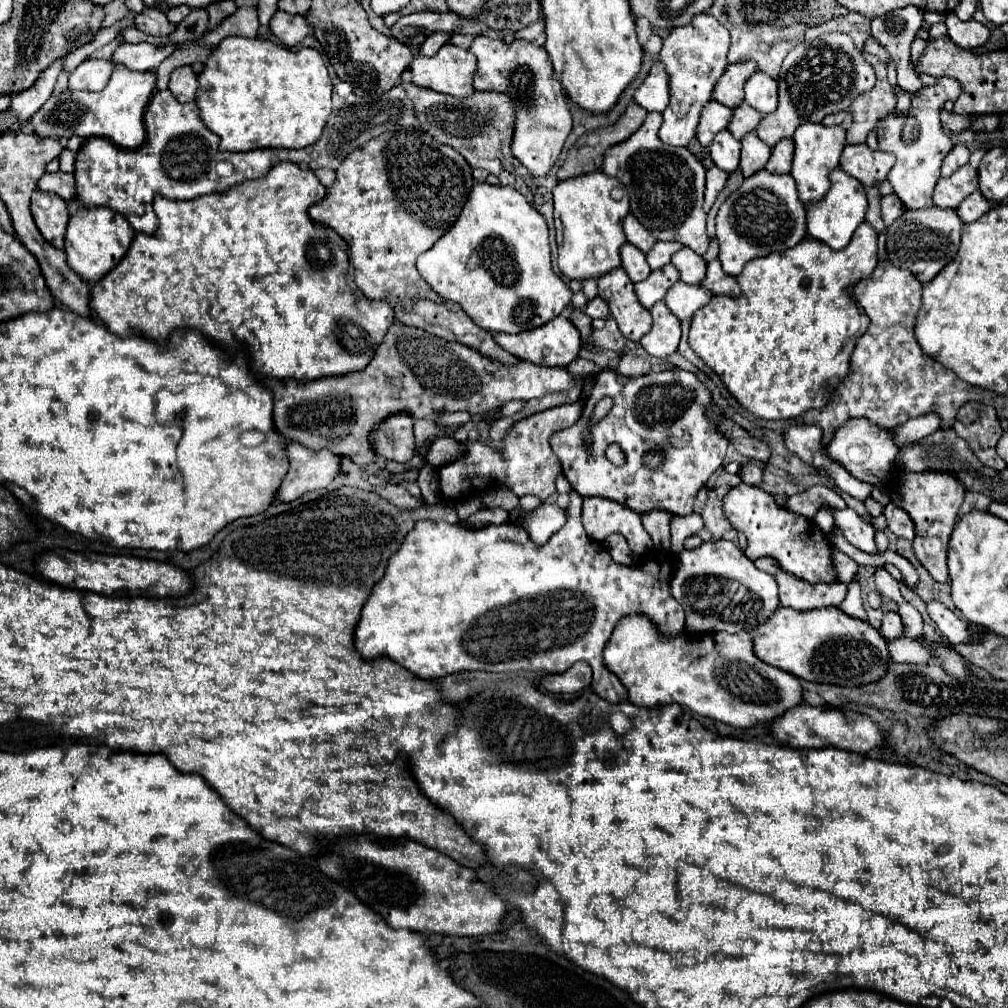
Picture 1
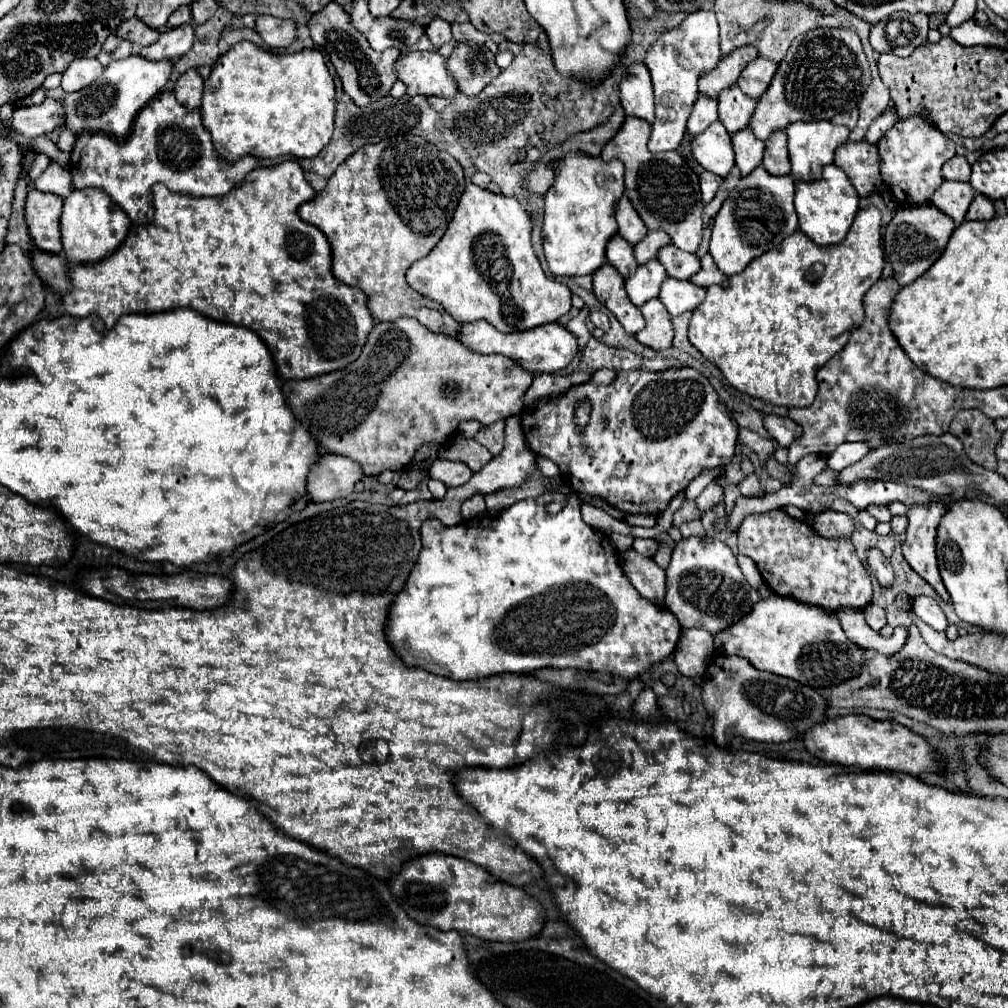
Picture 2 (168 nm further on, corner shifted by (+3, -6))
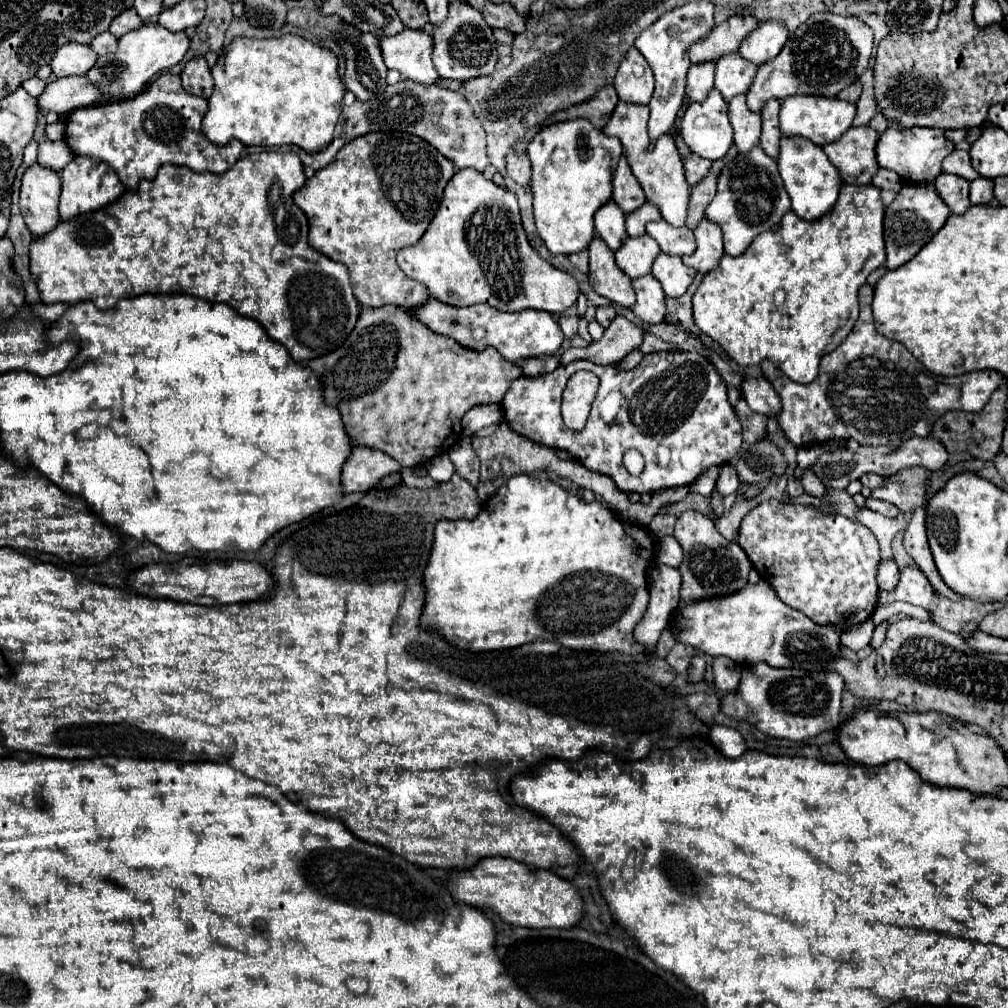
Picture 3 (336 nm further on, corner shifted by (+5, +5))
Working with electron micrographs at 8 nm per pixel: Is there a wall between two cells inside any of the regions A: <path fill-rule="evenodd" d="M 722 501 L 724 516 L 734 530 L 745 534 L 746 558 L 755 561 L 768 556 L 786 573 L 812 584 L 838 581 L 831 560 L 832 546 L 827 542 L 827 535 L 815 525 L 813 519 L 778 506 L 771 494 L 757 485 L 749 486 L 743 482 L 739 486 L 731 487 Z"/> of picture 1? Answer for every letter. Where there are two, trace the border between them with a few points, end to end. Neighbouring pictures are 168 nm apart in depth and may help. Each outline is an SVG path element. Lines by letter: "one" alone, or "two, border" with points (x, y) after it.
A: one

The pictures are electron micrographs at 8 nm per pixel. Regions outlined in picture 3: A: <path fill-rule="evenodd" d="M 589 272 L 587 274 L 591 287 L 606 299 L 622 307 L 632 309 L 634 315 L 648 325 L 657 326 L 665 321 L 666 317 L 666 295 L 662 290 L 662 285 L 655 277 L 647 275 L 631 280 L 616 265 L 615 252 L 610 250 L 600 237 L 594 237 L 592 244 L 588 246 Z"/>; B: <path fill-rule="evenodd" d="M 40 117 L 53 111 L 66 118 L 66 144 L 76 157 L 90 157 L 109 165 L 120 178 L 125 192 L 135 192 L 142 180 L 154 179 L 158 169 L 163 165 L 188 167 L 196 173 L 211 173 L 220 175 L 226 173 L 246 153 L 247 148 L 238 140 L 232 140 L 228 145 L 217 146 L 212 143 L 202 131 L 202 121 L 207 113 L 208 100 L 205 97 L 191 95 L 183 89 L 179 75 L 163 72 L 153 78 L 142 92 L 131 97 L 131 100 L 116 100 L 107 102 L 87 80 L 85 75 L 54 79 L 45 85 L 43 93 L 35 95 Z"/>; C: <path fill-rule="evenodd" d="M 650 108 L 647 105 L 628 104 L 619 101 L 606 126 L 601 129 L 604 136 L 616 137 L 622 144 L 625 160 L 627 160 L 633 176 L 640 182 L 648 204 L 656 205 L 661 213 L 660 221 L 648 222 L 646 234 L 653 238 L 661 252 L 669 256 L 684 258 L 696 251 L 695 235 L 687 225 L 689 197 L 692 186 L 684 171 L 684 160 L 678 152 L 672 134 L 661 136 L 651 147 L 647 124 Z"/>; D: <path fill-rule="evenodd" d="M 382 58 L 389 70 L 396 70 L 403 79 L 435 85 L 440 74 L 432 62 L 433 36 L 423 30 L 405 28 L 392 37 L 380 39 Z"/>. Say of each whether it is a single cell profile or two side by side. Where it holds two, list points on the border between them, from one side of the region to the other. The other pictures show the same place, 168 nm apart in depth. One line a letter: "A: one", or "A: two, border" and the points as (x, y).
A: two, border (632, 280), (631, 286), (635, 293), (635, 302), (631, 307)
B: two, border (103, 101), (74, 109), (64, 117)
C: two, border (662, 219), (672, 227), (684, 227)
D: one

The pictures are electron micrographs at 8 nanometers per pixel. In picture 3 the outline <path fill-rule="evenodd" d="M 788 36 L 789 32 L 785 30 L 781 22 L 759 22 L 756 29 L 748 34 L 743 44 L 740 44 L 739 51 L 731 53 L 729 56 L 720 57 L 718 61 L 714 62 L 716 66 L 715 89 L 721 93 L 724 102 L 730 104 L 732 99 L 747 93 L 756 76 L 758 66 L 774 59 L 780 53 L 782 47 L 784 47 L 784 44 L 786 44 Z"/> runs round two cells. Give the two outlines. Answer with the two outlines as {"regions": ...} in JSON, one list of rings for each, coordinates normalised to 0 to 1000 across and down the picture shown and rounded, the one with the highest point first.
{"regions":[[[[753,22],[750,29],[742,34],[737,44],[734,44],[734,57],[750,65],[761,63],[774,53],[782,39],[781,32],[775,22]]],[[[732,52],[714,57],[708,63],[710,65],[709,88],[715,92],[715,96],[721,103],[731,95],[741,92],[752,68],[752,65],[736,59]]]]}

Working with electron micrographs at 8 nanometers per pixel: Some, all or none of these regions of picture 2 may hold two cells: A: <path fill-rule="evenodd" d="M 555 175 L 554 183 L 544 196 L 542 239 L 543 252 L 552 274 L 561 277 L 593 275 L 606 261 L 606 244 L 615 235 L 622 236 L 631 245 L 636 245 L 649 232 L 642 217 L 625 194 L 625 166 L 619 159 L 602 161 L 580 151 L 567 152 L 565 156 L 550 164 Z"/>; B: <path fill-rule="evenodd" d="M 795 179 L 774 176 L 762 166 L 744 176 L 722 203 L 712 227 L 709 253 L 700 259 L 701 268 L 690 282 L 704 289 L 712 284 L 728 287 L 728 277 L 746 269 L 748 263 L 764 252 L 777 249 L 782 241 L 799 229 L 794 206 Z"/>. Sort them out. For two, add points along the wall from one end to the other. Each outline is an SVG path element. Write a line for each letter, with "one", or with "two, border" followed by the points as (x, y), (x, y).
A: two, border (624, 192), (617, 201), (614, 214), (617, 234)
B: two, border (709, 252), (717, 267), (727, 277)

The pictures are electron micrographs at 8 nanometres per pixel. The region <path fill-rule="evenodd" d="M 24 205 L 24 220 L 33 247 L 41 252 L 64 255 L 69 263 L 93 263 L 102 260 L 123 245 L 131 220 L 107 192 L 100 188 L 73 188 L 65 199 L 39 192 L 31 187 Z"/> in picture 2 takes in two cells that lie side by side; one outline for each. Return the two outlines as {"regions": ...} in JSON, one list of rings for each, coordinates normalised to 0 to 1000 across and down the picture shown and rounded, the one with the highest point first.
{"regions":[[[[31,186],[24,203],[24,218],[33,245],[41,250],[63,253],[60,230],[60,213],[63,197],[60,194],[39,190]]],[[[72,187],[63,197],[60,230],[63,257],[68,261],[92,261],[101,258],[122,243],[130,218],[106,190],[99,187]]]]}

